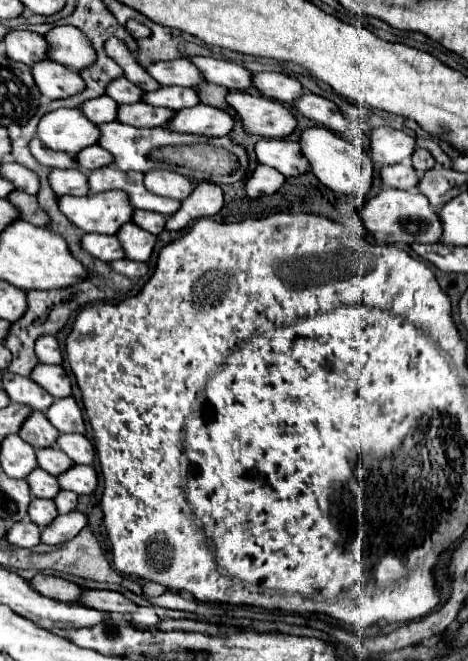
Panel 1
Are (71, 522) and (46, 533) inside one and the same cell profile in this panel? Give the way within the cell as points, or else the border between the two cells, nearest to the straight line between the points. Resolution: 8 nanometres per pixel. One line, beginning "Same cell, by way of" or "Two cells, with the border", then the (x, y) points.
Same cell, by way of (58, 529)

